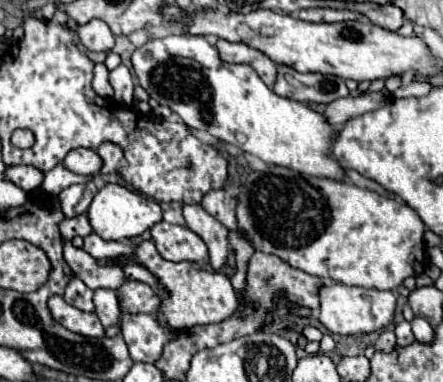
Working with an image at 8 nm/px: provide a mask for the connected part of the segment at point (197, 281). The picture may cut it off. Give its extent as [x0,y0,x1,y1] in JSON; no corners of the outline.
[134,241,236,329]

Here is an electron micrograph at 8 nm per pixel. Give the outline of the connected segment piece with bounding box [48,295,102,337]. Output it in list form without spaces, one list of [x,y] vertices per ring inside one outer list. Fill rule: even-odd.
[[[52,295],[48,299],[48,307],[52,307],[52,317],[66,329],[84,337],[102,337],[102,323],[94,313],[84,313],[68,305],[60,295]]]

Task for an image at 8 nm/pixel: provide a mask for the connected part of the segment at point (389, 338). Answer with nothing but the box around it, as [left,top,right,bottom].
[374,329,396,353]

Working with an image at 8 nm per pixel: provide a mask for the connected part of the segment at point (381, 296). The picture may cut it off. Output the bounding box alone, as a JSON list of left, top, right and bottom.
[318,283,396,335]

